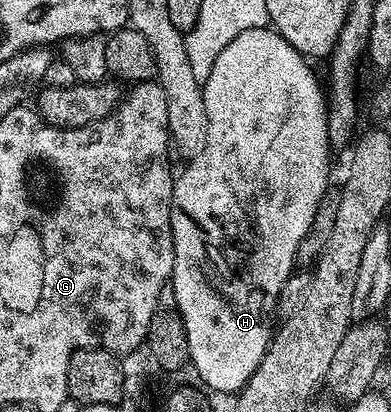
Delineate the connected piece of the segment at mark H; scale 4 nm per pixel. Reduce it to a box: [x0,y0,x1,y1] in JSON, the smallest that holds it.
[170,27,330,393]

